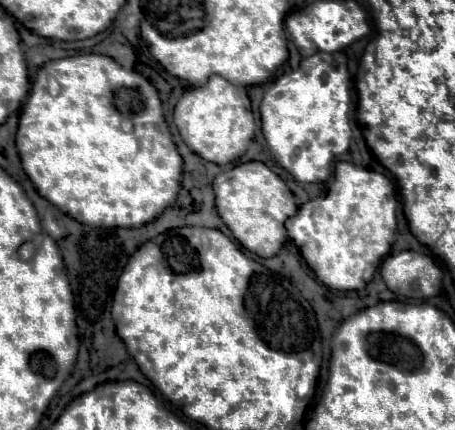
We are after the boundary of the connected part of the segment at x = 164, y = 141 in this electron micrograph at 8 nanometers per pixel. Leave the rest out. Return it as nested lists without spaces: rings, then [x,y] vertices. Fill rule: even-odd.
[[[75,55],[75,57],[67,57],[67,59],[59,59],[59,61],[49,61],[45,63],[35,81],[33,81],[33,89],[31,95],[23,107],[17,129],[17,151],[21,159],[21,165],[25,169],[25,173],[29,175],[29,179],[33,181],[33,185],[37,187],[39,195],[45,197],[47,201],[51,201],[55,207],[59,207],[63,213],[71,215],[75,221],[85,223],[85,225],[95,225],[95,227],[141,227],[149,221],[153,221],[155,217],[159,217],[169,205],[173,205],[177,201],[177,193],[181,187],[181,167],[183,167],[183,159],[171,139],[169,127],[163,119],[163,111],[161,111],[161,99],[157,95],[157,89],[137,71],[127,71],[125,67],[121,67],[115,59],[107,57],[107,55]]]

